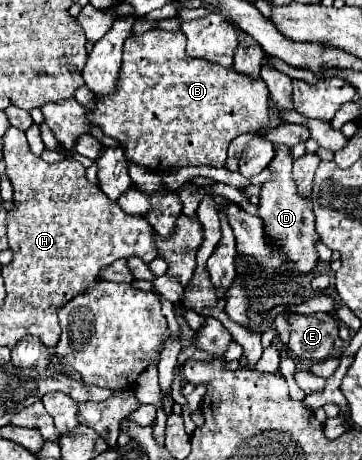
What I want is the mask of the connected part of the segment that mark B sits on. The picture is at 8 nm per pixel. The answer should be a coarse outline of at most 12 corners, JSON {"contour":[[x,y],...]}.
{"contour":[[133,34],[117,94],[41,112],[57,142],[97,124],[157,172],[225,166],[269,124],[261,78]]}

